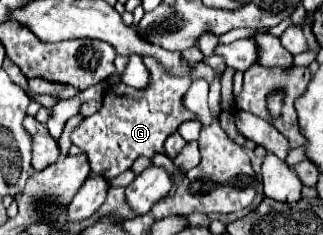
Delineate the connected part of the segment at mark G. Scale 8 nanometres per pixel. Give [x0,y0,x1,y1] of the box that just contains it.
[70,56,198,180]

